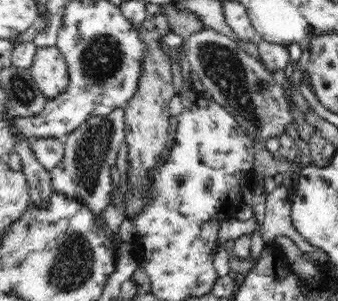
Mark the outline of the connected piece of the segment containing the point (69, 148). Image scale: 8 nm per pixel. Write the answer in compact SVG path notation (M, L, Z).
M121 106L113 108L107 115L88 117L83 125L65 137L63 157L49 170L55 192L81 200L101 216L110 203L114 189L111 169L122 159L125 147L124 113L125 107Z

